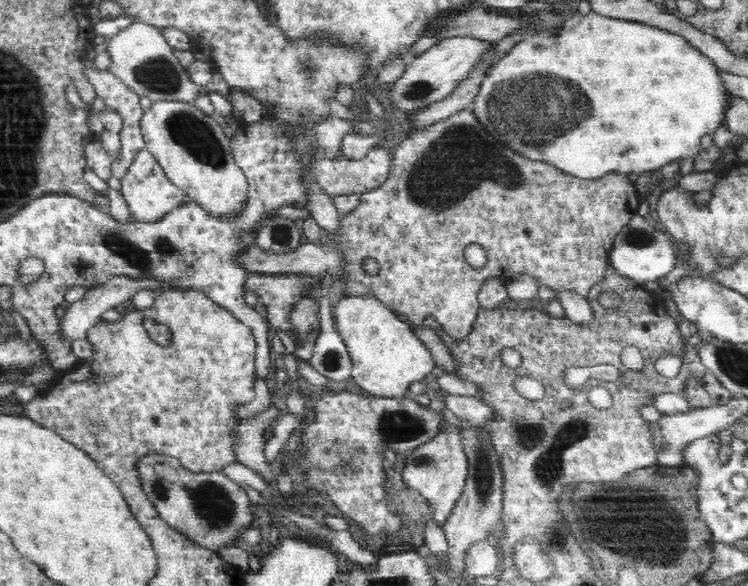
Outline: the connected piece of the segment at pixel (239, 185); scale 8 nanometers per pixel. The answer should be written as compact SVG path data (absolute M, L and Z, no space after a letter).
M158 101L141 119L141 134L166 177L215 218L240 218L249 198L249 182L237 166L222 128L192 102Z

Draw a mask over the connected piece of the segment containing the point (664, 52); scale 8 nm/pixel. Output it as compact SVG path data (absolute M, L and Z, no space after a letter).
M590 11L585 16L580 13L573 15L560 24L558 28L539 29L516 43L489 70L477 98L470 108L488 135L530 160L548 163L548 165L578 179L602 179L611 174L623 175L628 178L633 173L640 176L643 173L663 168L666 164L697 156L697 152L701 149L702 138L708 134L714 135L723 120L726 120L727 108L730 108L727 106L731 104L729 98L731 96L725 89L721 76L722 72L710 59L701 54L697 48L688 44L688 41L678 34L672 34L667 30L654 28L641 22L608 18Z

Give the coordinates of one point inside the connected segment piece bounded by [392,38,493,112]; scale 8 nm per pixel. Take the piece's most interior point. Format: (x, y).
(439, 69)

